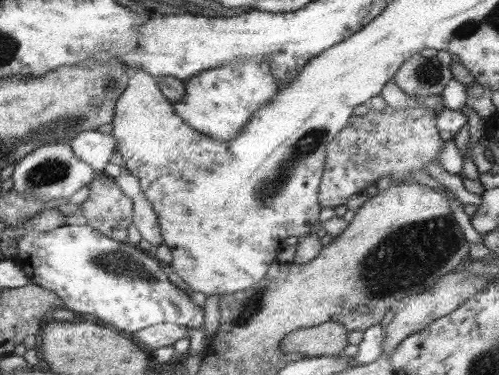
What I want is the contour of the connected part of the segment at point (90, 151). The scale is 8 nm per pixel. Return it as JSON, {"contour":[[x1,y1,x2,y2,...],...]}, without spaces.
{"contour":[[97,130,80,131,74,139,70,139,69,146,74,157,88,163,95,174,102,173,102,169,112,157,112,151,118,147,111,133,105,134]]}

